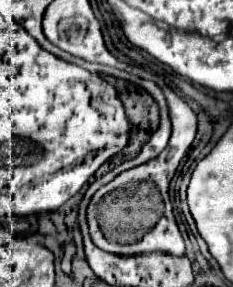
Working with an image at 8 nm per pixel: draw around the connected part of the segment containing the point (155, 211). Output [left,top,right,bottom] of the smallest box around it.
[87,93,197,257]

